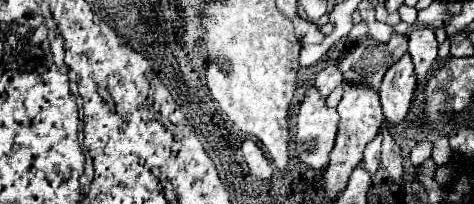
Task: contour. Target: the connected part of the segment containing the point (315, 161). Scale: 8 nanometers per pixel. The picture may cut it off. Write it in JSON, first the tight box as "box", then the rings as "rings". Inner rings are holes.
{"box":[296,88,338,170],"rings":[[[310,88],[296,114],[296,156],[312,170],[328,164],[338,130],[338,112],[328,108],[316,88]]]}

